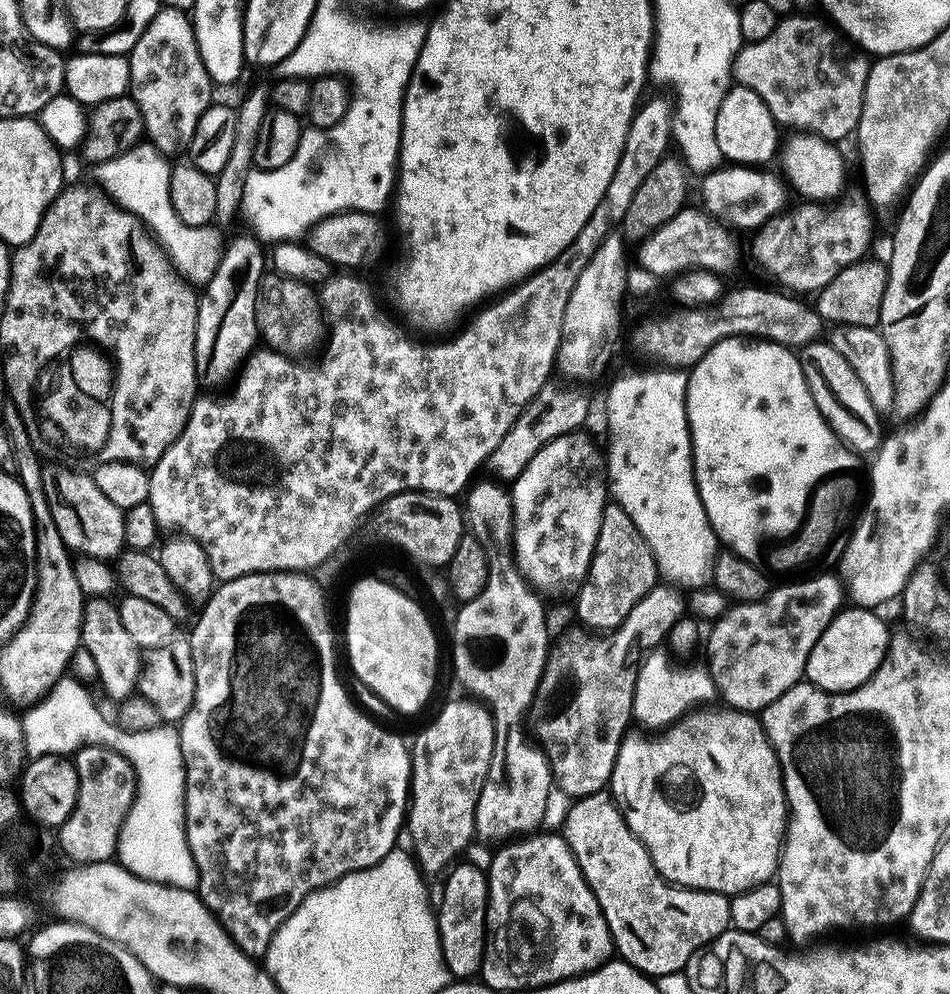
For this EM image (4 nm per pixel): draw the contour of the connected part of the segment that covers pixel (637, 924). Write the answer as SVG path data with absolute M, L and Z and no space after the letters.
M607 791L595 792L589 796L581 796L573 804L576 805L564 816L562 835L564 841L568 843L568 849L572 851L573 858L576 859L576 865L580 868L581 874L584 875L584 881L590 886L590 890L594 894L594 898L606 918L606 926L612 935L615 955L623 960L625 964L628 964L631 968L637 968L639 972L644 973L649 978L657 978L662 975L674 974L675 972L683 973L693 963L697 953L709 947L713 940L716 940L718 937L723 936L725 932L729 931L732 923L732 919L730 918L731 899L720 892L702 892L695 888L681 888L665 880L660 875L660 871L654 866L654 862L650 858L650 854L646 850L644 843L632 833L630 826L625 822L623 811L618 807L617 801L613 800Z

